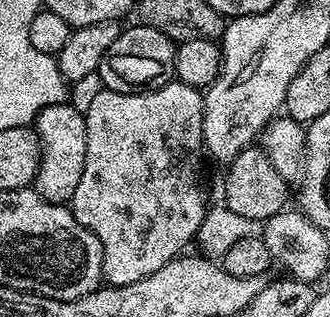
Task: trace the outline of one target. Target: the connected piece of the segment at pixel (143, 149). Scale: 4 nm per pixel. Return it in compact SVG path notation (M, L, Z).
M172 80L164 86L144 88L138 92L125 90L109 90L104 88L94 97L93 104L85 114L87 120L87 151L85 152L85 172L81 172L81 184L77 184L77 192L73 192L69 209L82 226L89 228L97 240L101 240L103 249L103 282L108 286L128 286L145 276L153 276L157 268L165 268L173 259L180 257L188 245L194 243L195 233L201 228L201 220L205 220L209 209L207 190L203 187L203 94L198 89L184 82Z

